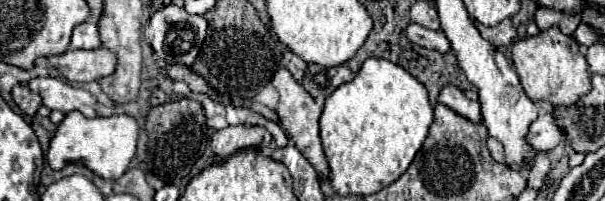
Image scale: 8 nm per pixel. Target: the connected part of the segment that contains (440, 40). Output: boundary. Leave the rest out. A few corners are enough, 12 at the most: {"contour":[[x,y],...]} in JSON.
{"contour":[[407,26],[407,38],[423,48],[451,52],[443,30]]}

